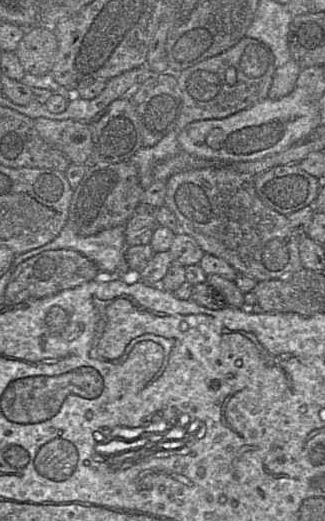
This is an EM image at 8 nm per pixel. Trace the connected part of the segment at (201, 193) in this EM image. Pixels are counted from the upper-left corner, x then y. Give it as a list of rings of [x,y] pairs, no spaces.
[[[228,168],[179,172],[166,181],[164,206],[176,216],[183,233],[193,237],[204,253],[225,260],[237,273],[258,282],[301,270],[297,241],[287,216],[264,204],[255,189],[256,176]]]

